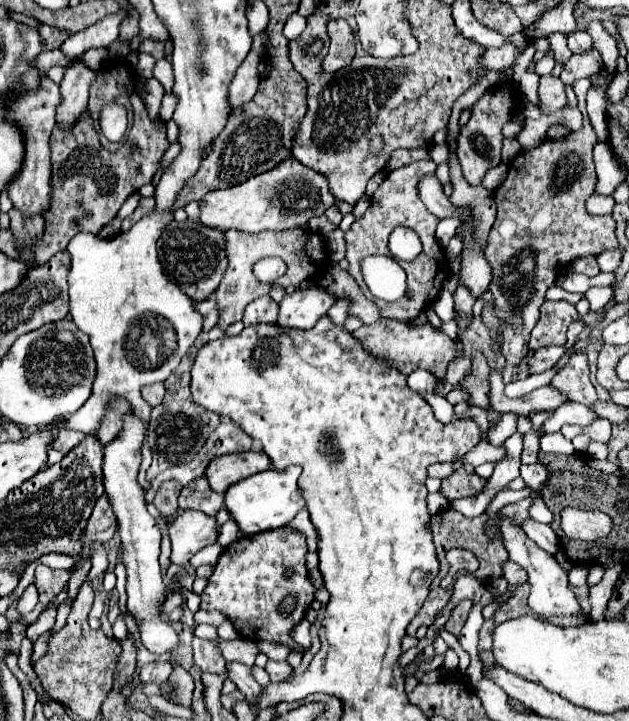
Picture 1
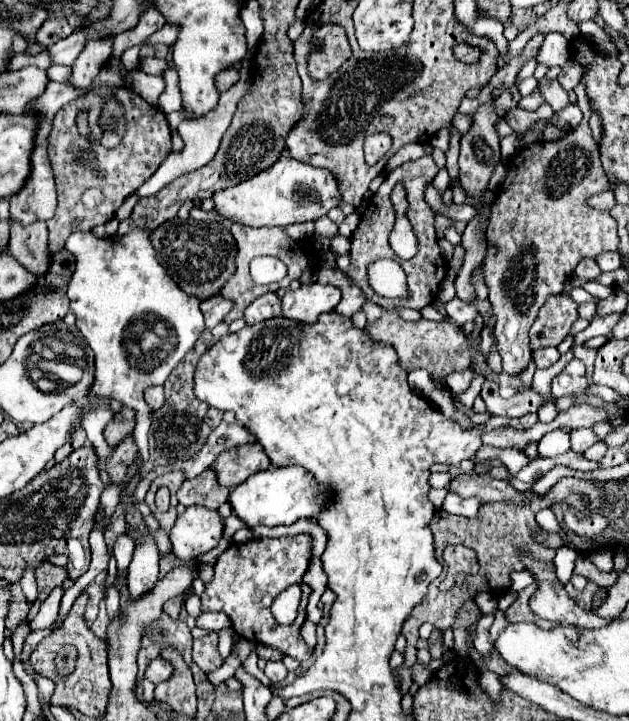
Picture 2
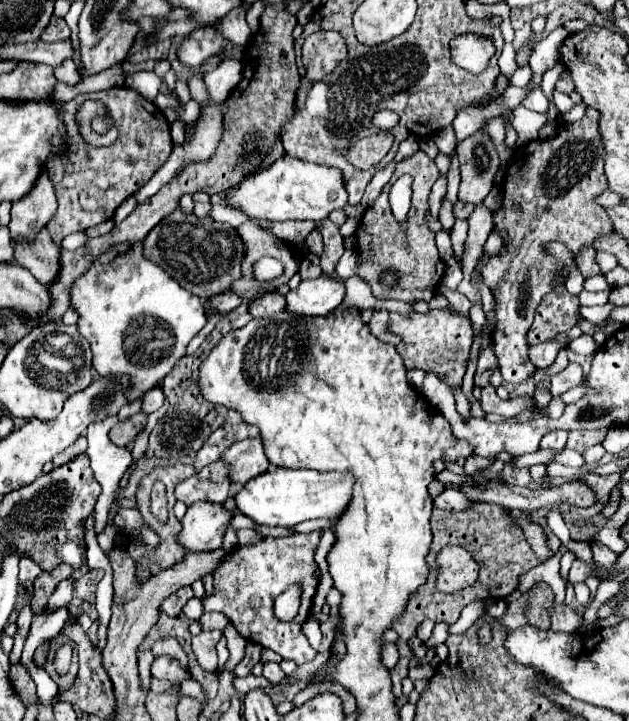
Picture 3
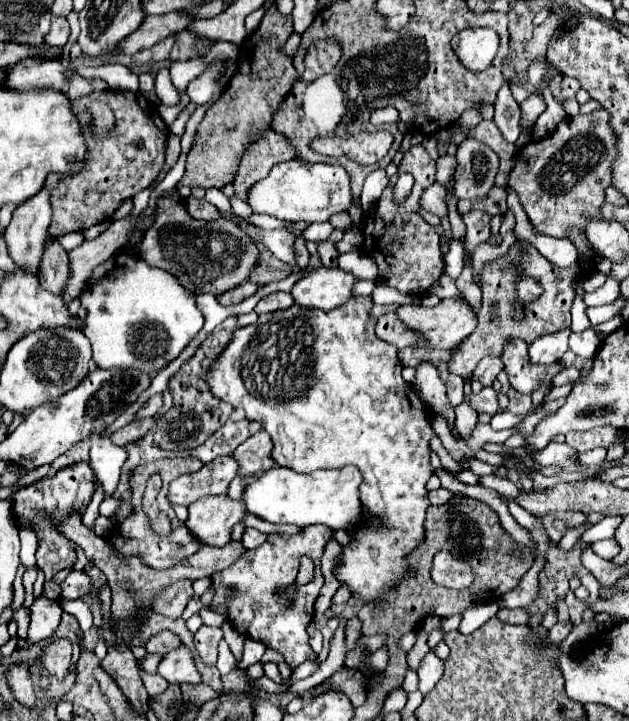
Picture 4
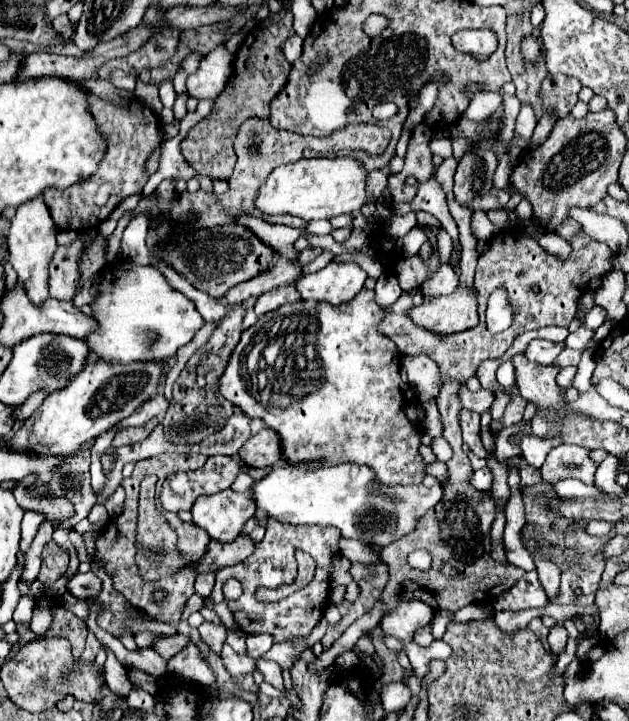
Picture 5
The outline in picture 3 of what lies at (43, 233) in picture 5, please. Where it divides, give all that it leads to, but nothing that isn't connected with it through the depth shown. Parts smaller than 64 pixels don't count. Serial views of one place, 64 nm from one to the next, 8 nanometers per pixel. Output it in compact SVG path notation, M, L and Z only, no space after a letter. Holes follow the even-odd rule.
M42 166L42 172L32 192L12 202L12 220L10 220L12 240L16 240L16 236L30 240L42 226L46 226L52 220L56 208L58 204L54 186L48 178L46 166Z

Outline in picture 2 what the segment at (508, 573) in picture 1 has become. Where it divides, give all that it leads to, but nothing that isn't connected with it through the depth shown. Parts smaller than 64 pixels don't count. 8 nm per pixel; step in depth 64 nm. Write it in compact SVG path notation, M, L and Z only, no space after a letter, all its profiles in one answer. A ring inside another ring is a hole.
M524 569L518 572L513 572L511 574L511 589L515 591L520 591L529 586L534 581L534 577L528 570Z

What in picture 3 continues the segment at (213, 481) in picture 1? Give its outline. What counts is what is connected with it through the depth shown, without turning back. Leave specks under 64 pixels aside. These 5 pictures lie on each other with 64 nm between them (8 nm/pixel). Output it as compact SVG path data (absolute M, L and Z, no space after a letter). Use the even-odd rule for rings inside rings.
M248 438L232 444L232 448L222 454L222 460L230 466L228 478L234 484L246 484L250 478L266 472L270 466L260 438Z

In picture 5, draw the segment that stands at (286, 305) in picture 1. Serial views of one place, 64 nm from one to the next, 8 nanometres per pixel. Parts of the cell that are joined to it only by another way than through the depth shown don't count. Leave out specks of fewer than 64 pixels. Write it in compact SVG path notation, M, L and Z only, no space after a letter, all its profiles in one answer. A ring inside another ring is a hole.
M330 262L326 268L300 278L294 286L300 292L302 300L340 306L342 302L352 300L362 290L364 280L366 272L356 264Z

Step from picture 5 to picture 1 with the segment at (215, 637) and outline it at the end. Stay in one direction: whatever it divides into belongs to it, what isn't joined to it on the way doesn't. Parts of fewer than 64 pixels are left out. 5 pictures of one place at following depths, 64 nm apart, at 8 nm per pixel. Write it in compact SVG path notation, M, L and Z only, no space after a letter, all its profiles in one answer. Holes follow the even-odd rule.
M194 638L192 648L194 648L194 662L200 666L200 670L212 672L212 674L224 672L226 660L224 660L222 652L212 642L202 640L202 638Z

